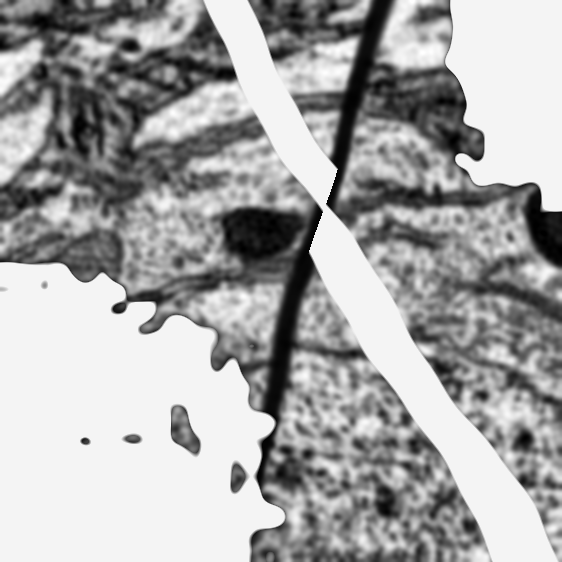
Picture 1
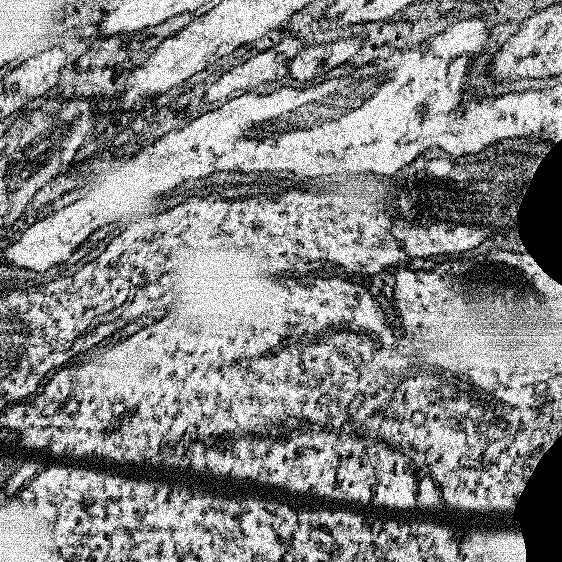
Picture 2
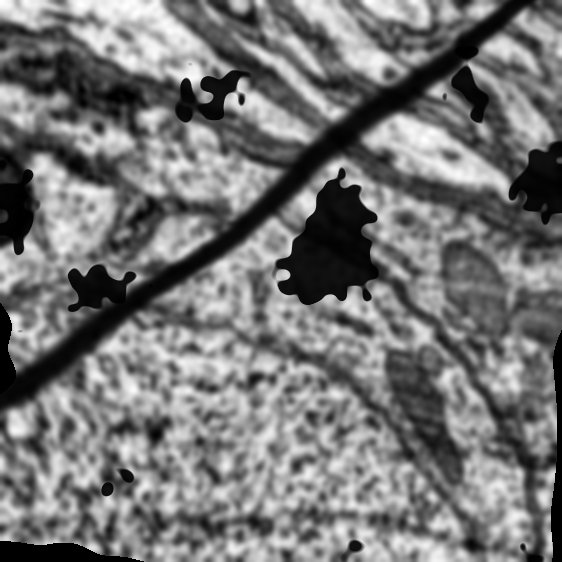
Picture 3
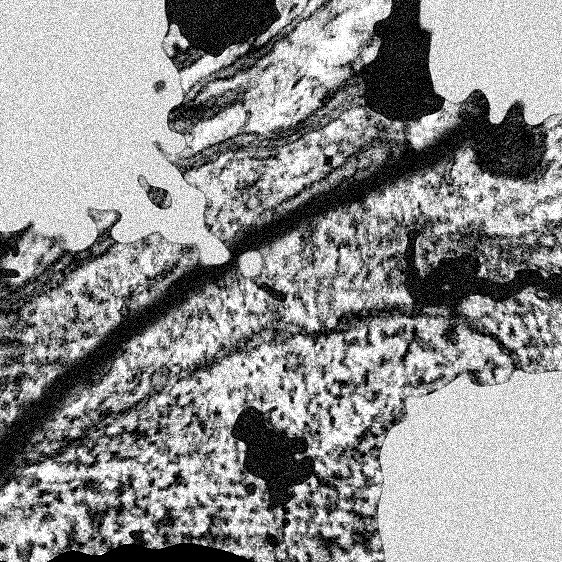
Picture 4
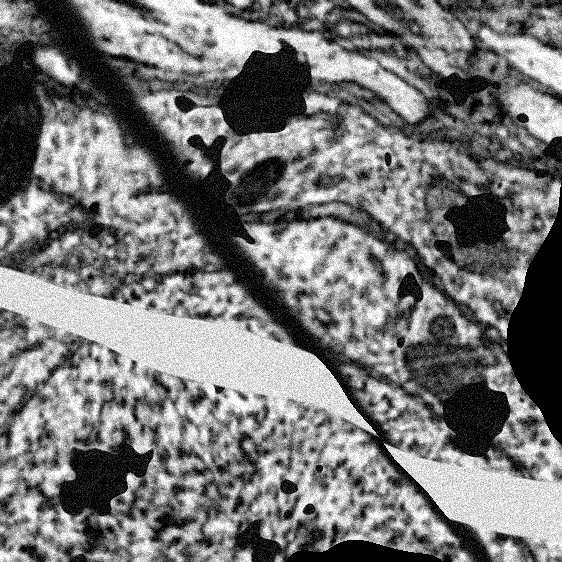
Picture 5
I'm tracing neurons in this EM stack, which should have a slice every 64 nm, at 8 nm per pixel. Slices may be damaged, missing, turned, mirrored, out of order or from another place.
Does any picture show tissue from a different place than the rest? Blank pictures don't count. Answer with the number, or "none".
none

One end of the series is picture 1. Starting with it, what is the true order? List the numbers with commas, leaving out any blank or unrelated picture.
1, 5, 2, 3, 4

